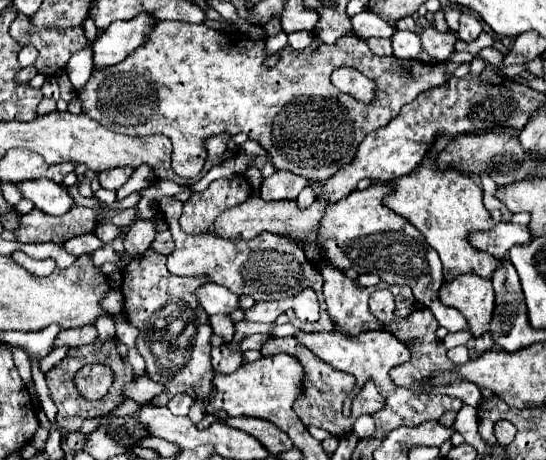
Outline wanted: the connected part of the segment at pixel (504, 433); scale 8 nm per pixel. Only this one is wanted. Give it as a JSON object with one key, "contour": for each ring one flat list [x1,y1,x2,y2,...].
{"contour":[[500,420,496,424,496,428,494,428,494,434,496,434,496,440,500,444,510,444,514,440,514,436,516,436,516,428,508,420]]}

